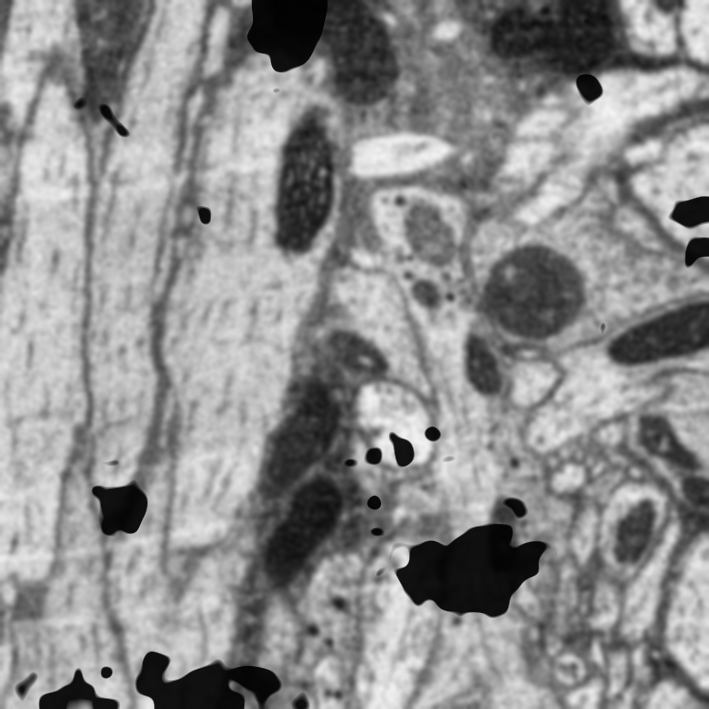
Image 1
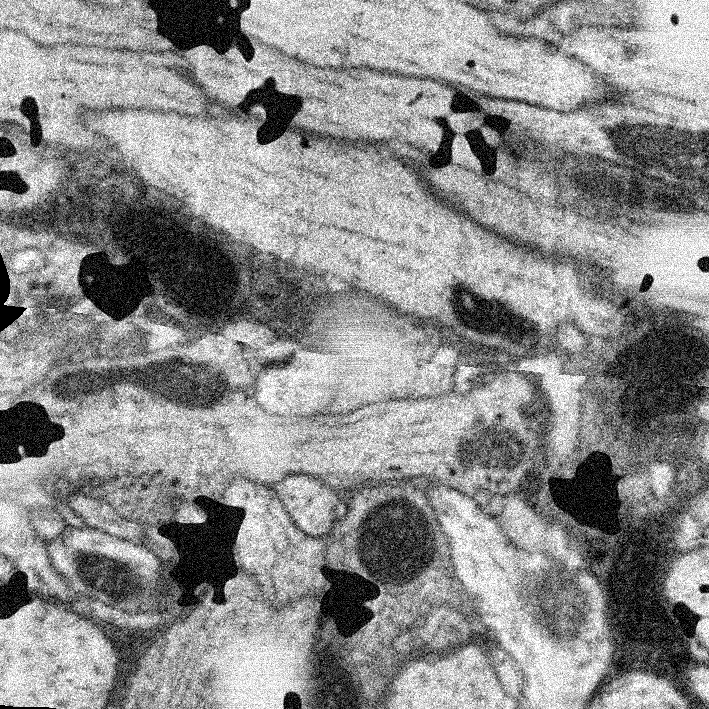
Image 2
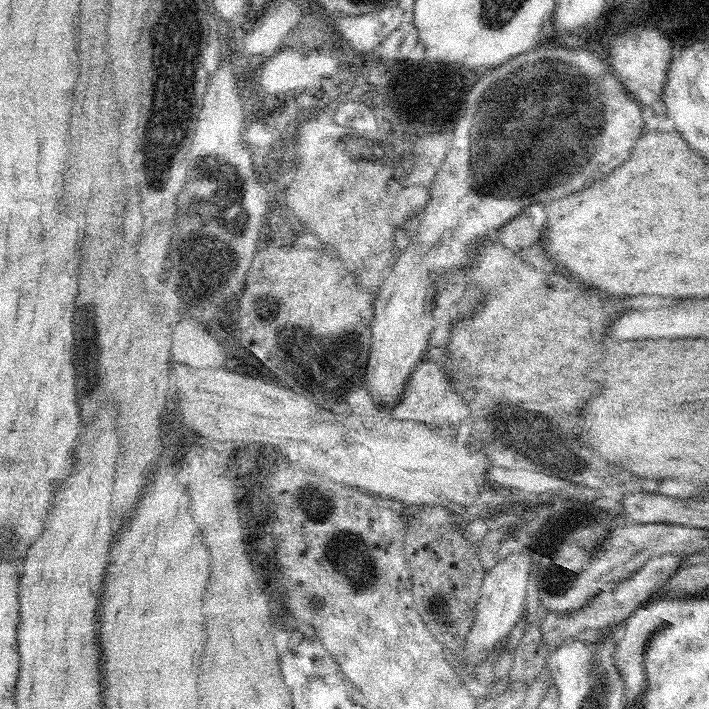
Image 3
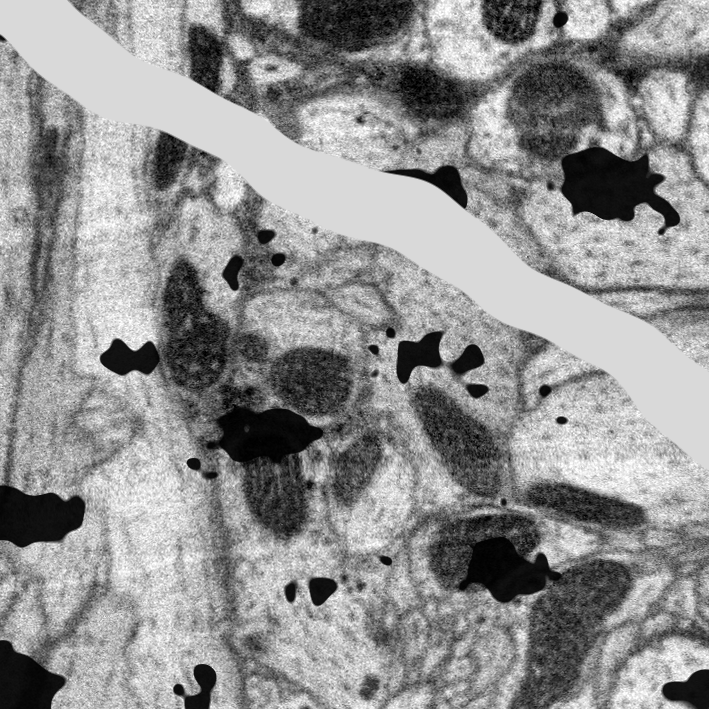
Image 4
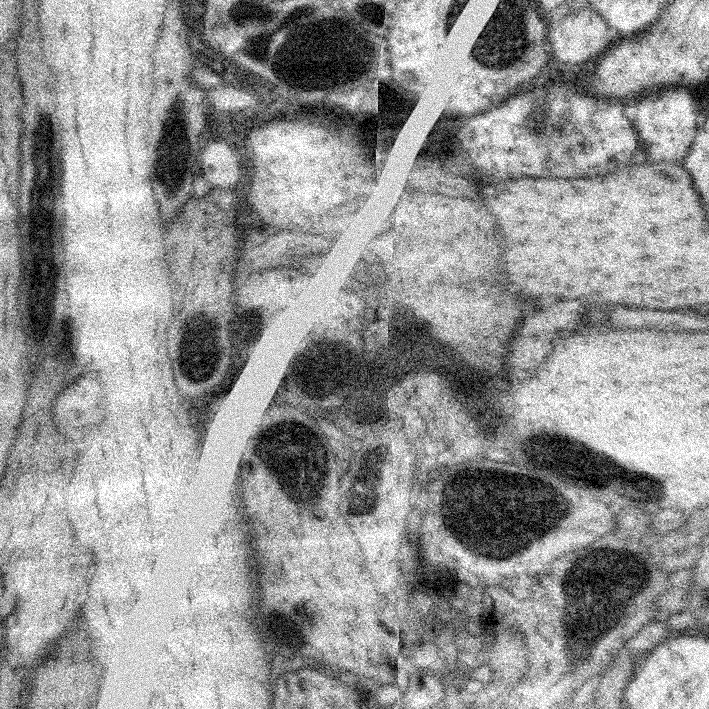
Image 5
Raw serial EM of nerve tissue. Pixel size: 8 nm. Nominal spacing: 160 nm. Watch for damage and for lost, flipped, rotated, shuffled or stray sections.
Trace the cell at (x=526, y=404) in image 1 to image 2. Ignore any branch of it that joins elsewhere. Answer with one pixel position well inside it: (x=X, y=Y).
(x=311, y=503)

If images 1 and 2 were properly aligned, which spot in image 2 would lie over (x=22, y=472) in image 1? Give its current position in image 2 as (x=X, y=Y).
(x=289, y=4)

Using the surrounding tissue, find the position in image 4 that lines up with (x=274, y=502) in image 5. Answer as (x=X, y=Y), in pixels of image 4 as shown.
(x=243, y=503)

